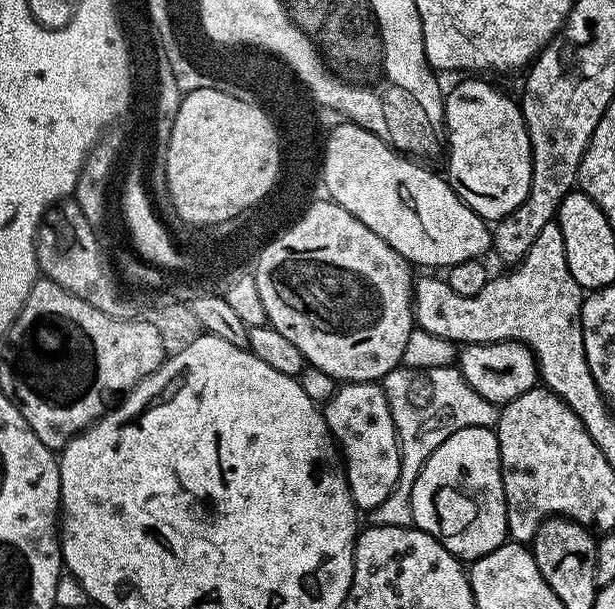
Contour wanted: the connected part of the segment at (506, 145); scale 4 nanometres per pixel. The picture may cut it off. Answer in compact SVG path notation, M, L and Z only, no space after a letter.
M464 77L444 97L449 185L467 207L486 221L499 221L526 197L532 176L530 137L519 102L491 87L484 77Z

